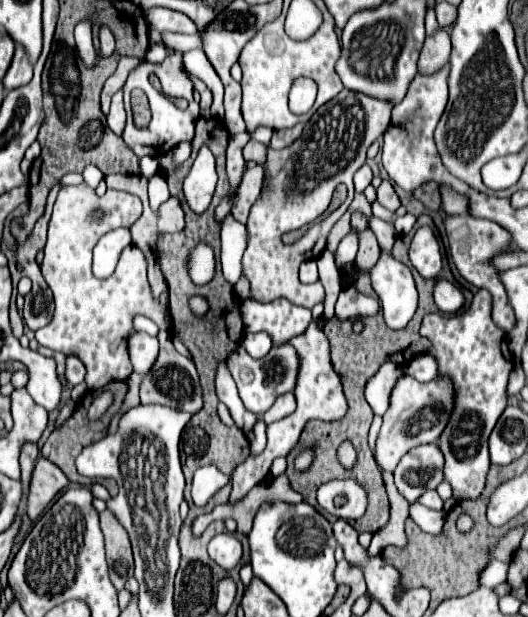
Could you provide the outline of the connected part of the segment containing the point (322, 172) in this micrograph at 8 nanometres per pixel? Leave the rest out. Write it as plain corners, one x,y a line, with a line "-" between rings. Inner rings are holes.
342,90
336,98
314,112
314,116
304,124
302,136
286,150
268,148
264,170
270,178
270,186
260,192
258,200
250,208
246,222
248,246
242,256
242,274
250,282
252,300
272,302
276,298
286,298
304,308
312,308
324,300
324,288
320,282
302,284
298,280
298,266
306,258
318,258
326,248
326,238
332,226
348,210
354,198
352,176
366,162
368,146
390,126
390,110
390,102
376,100
360,92
-
338,184
348,186
348,198
344,204
320,224
314,224
314,228
310,228
298,242
284,246
282,234
298,230
304,224
312,224
318,216
322,216

